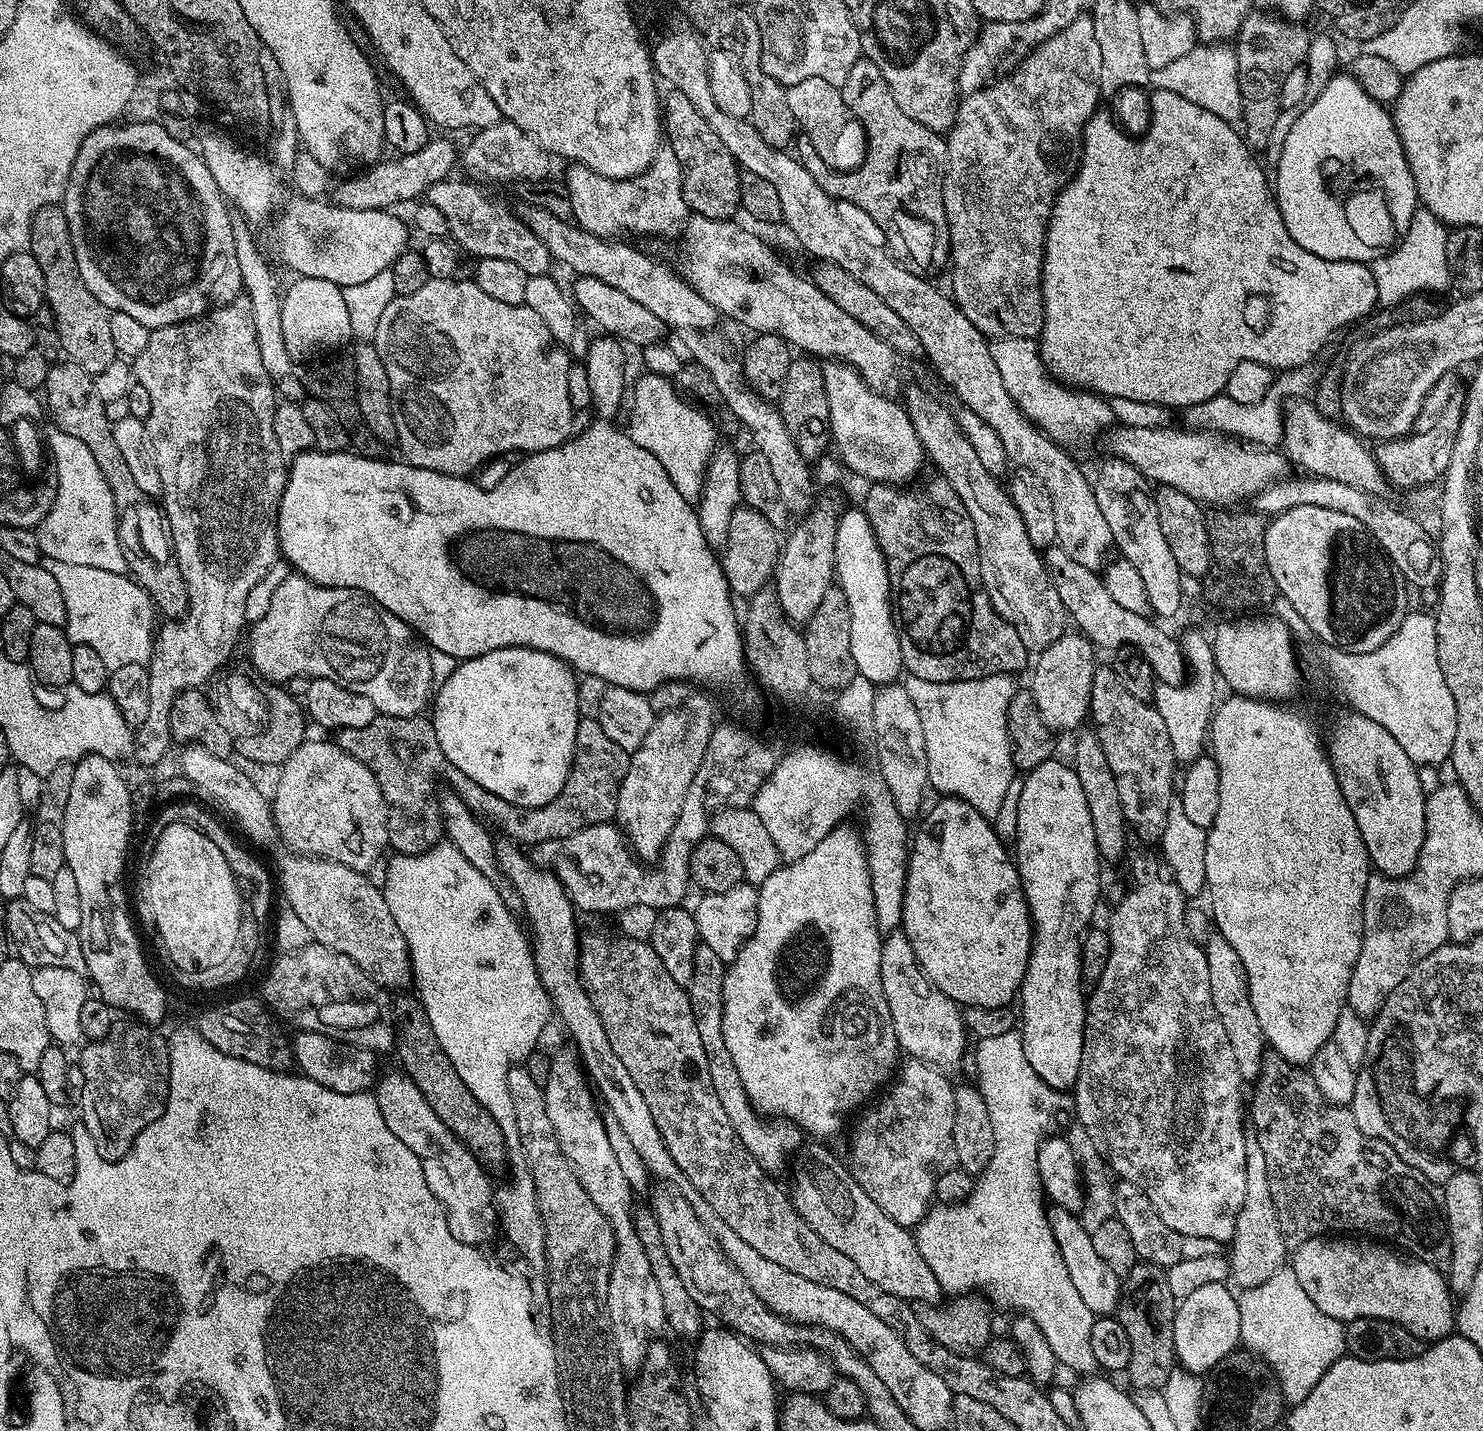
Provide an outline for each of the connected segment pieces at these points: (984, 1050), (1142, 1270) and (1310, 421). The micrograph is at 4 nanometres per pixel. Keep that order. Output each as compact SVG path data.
M1019 1031L976 1040L975 1046L974 1082L986 1102L986 1110L990 1110L990 1126L994 1126L994 1154L986 1170L975 1177L972 1192L962 1203L929 1207L924 1219L914 1229L918 1254L926 1260L926 1266L930 1266L945 1293L968 1294L972 1287L976 1287L988 1295L990 1303L1038 1322L1042 1334L1046 1334L1046 1342L1050 1342L1050 1350L1054 1350L1057 1361L1063 1367L1065 1364L1072 1372L1084 1372L1080 1374L1095 1373L1097 1366L1094 1353L1090 1351L1090 1326L1094 1317L1090 1306L1086 1306L1078 1290L1074 1290L1070 1274L1066 1274L1065 1263L1048 1225L1046 1197L1036 1169L1040 1144L1055 1129L1052 1127L1060 1111L1067 1104L1069 1107L1069 1097L1065 1093L1055 1092L1046 1086L1046 1082L1042 1082L1042 1078L1038 1078L1038 1074L1034 1074L1034 1066L1026 1062L1026 1050Z
M1137 1262L1122 1280L1123 1292L1120 1304L1114 1313L1117 1320L1122 1322L1126 1334L1130 1338L1130 1362L1126 1369L1126 1377L1136 1390L1160 1390L1170 1378L1170 1374L1177 1371L1178 1361L1174 1350L1174 1318L1176 1317L1176 1306L1178 1301L1174 1294L1170 1294L1170 1282L1168 1273L1157 1264Z
M1296 398L1291 403L1292 409L1285 411L1282 416L1282 451L1293 465L1301 464L1305 473L1325 476L1334 482L1346 482L1346 486L1358 486L1358 490L1363 492L1380 494L1385 491L1384 472L1377 464L1369 445L1361 437L1333 417L1324 416L1311 399Z

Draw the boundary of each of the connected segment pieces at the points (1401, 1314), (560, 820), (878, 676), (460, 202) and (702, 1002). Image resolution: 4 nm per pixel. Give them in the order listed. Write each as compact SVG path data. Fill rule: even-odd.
M1325 1234L1299 1244L1291 1253L1290 1267L1294 1270L1302 1290L1310 1294L1310 1302L1314 1302L1314 1306L1318 1306L1318 1310L1322 1310L1322 1314L1330 1318L1341 1322L1358 1318L1378 1318L1394 1322L1425 1342L1435 1342L1443 1336L1453 1335L1457 1305L1445 1273L1422 1262L1416 1256L1401 1254L1372 1238L1349 1238L1344 1234L1333 1238Z
M582 718L578 722L576 755L572 757L572 769L560 793L548 804L543 804L537 808L526 808L521 811L515 804L506 802L500 796L490 794L490 790L478 786L478 782L467 780L460 772L452 770L447 773L447 776L449 775L448 780L453 784L449 785L454 789L456 795L462 798L462 802L469 807L473 815L483 818L485 821L493 820L494 823L501 824L513 836L509 837L517 845L525 846L524 844L528 844L527 846L535 846L554 838L566 838L569 834L578 834L578 830L586 830L586 826L609 823L616 814L618 790L622 790L622 778L626 778L629 759L630 753L622 750L622 746L618 746L618 742L614 742L606 735L606 730L602 730L599 719Z
M859 507L841 511L838 534L834 542L835 579L850 602L850 654L859 676L883 686L901 679L904 659L900 629L892 607L892 587L878 538Z
M449 178L438 182L434 186L430 186L430 190L426 194L427 203L438 206L438 210L442 210L442 218L446 218L448 236L451 239L457 240L464 247L465 252L473 258L485 256L486 258L506 258L509 262L518 262L518 266L522 266L522 270L526 270L528 277L547 276L553 271L554 261L550 250L546 250L546 242L542 242L542 238L538 238L538 234L534 234L534 230L530 230L530 226L526 226L526 222L522 222L513 209L511 212L502 201L487 196L476 185L479 183L468 178L456 179Z
M697 943L694 950L694 974L687 984L690 1006L694 1014L694 1022L698 1022L698 1035L702 1038L702 1050L706 1050L706 1062L710 1062L710 1082L714 1082L714 1094L718 1094L718 1102L722 1102L722 1110L726 1110L726 1118L730 1118L730 1126L738 1134L742 1146L762 1166L762 1170L769 1174L775 1173L780 1162L776 1158L786 1159L792 1148L792 1136L780 1128L768 1129L763 1124L761 1115L749 1102L746 1090L742 1086L742 1078L738 1078L738 1070L734 1067L734 1060L726 1050L726 1040L722 1038L722 1014L724 1013L724 974L726 961L718 958L714 950L705 944ZM770 1151L776 1157L766 1156Z

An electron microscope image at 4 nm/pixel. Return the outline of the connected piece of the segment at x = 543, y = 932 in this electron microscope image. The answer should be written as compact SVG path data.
M501 843L497 847L497 864L505 881L517 892L520 899L519 907L524 910L524 916L528 919L527 931L530 933L532 957L536 963L538 978L552 1000L555 1019L560 1019L568 1027L573 1040L571 1043L582 1061L591 1087L598 1093L602 1104L604 1099L603 1107L618 1118L623 1133L630 1138L635 1150L638 1150L649 1173L656 1178L679 1177L681 1173L674 1158L670 1158L670 1150L666 1150L662 1142L662 1134L658 1134L658 1126L654 1126L654 1118L650 1114L650 1106L646 1106L646 1098L642 1098L642 1090L634 1086L626 1066L622 1066L622 1058L618 1058L618 1054L614 1054L610 1047L602 1020L598 1018L598 1012L594 1010L580 981L582 932L581 929L576 929L577 909L573 908L572 900L556 876L541 868L525 853L523 856L520 853L523 851L515 843L507 843Z

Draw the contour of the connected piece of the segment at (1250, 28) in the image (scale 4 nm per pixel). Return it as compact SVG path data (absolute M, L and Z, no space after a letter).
M1253 10L1248 13L1234 37L1238 58L1238 82L1242 90L1242 135L1253 150L1264 150L1273 133L1274 122L1282 109L1280 91L1289 82L1295 68L1301 67L1308 51L1310 32L1303 23L1285 20L1279 14L1267 10Z

